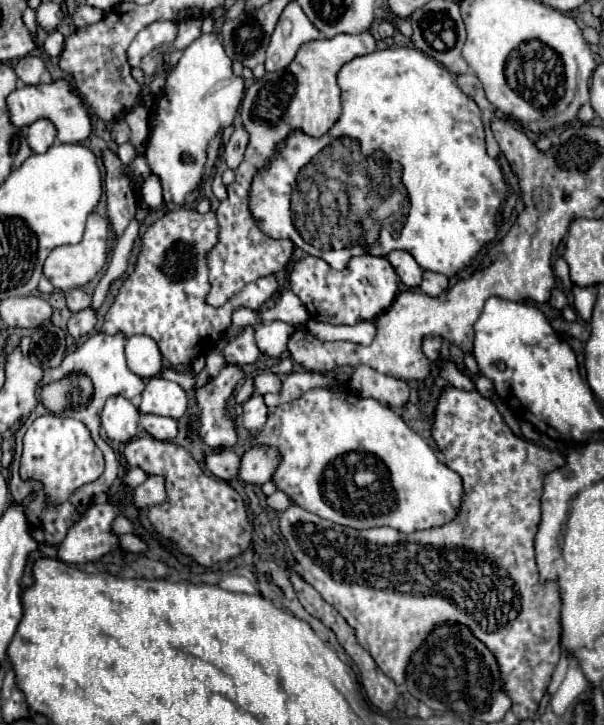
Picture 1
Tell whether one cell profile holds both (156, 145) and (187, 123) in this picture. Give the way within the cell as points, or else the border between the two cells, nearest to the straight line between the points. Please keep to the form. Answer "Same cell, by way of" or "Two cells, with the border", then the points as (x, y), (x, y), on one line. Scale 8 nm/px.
Same cell, by way of (166, 144)

